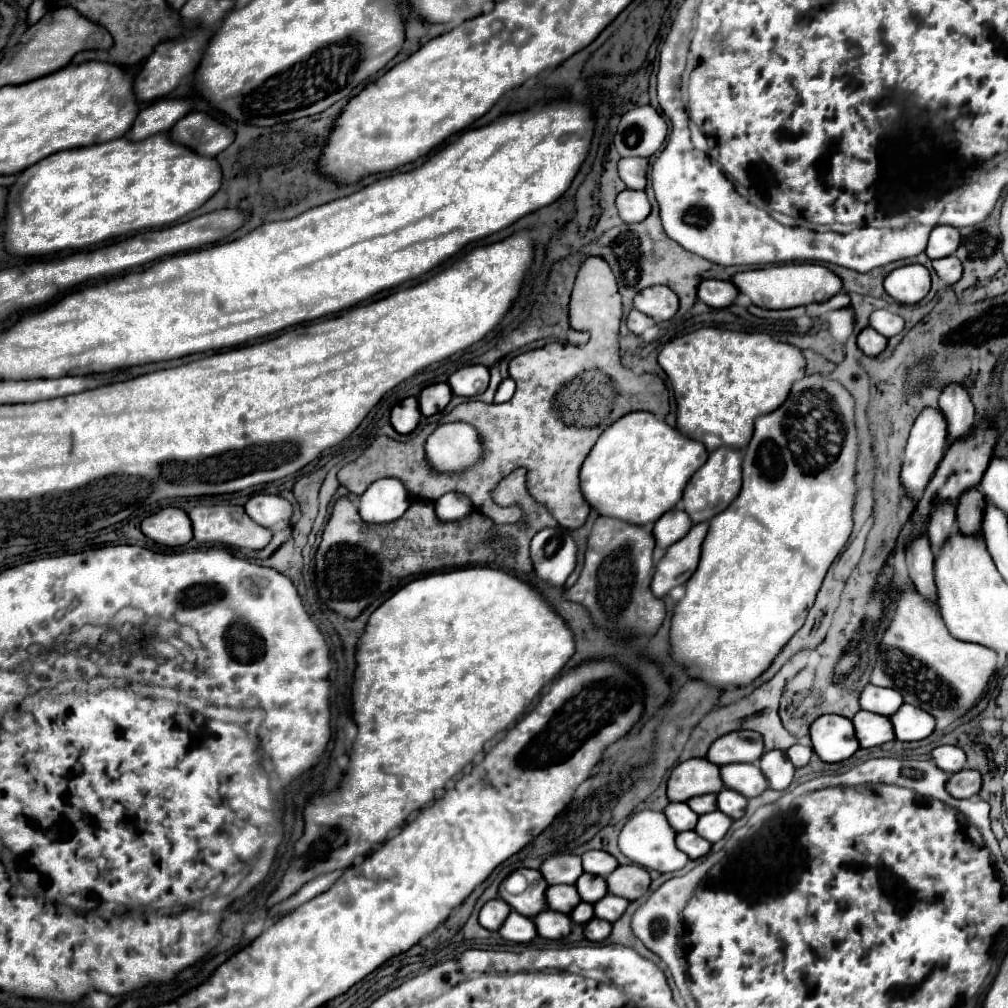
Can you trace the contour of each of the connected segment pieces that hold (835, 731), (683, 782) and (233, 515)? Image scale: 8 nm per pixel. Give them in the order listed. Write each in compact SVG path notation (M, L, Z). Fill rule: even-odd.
M821 715L811 725L811 741L815 753L827 763L845 761L859 749L853 723L841 715Z
M687 759L679 763L667 781L667 795L671 801L687 801L693 795L719 793L723 779L719 767L709 759Z
M211 505L211 507L193 507L189 511L189 519L193 523L193 539L197 543L219 543L227 547L245 547L245 549L263 549L271 541L271 531L255 525L245 513L243 507L237 505Z

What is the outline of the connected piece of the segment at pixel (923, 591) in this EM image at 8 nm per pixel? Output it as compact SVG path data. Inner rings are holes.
M927 535L907 545L907 567L909 567L909 577L917 593L937 605L937 585L935 585L935 575L933 575L935 573L935 555L929 547Z

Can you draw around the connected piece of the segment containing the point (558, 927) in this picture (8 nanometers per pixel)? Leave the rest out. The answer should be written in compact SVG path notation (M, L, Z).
M545 909L543 913L539 913L539 917L533 919L537 933L545 939L563 939L571 933L573 921L569 915L565 913L555 913L551 909Z

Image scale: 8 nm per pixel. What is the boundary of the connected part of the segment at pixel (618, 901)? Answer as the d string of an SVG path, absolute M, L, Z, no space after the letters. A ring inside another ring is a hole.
M607 893L601 901L597 901L597 903L593 905L593 909L595 909L595 917L597 917L597 919L605 919L605 921L609 921L609 923L615 923L615 921L625 913L627 905L629 905L627 899Z

